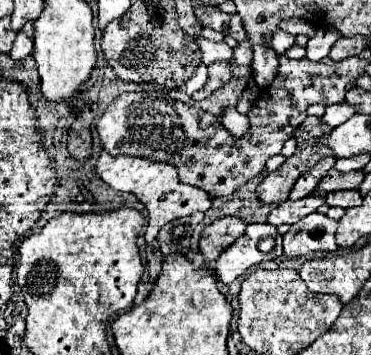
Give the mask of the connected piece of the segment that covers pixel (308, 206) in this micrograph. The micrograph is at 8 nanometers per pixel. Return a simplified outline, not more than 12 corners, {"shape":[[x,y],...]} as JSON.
{"shape":[[321,194],[281,202],[267,222],[273,226],[295,224],[325,204]]}

